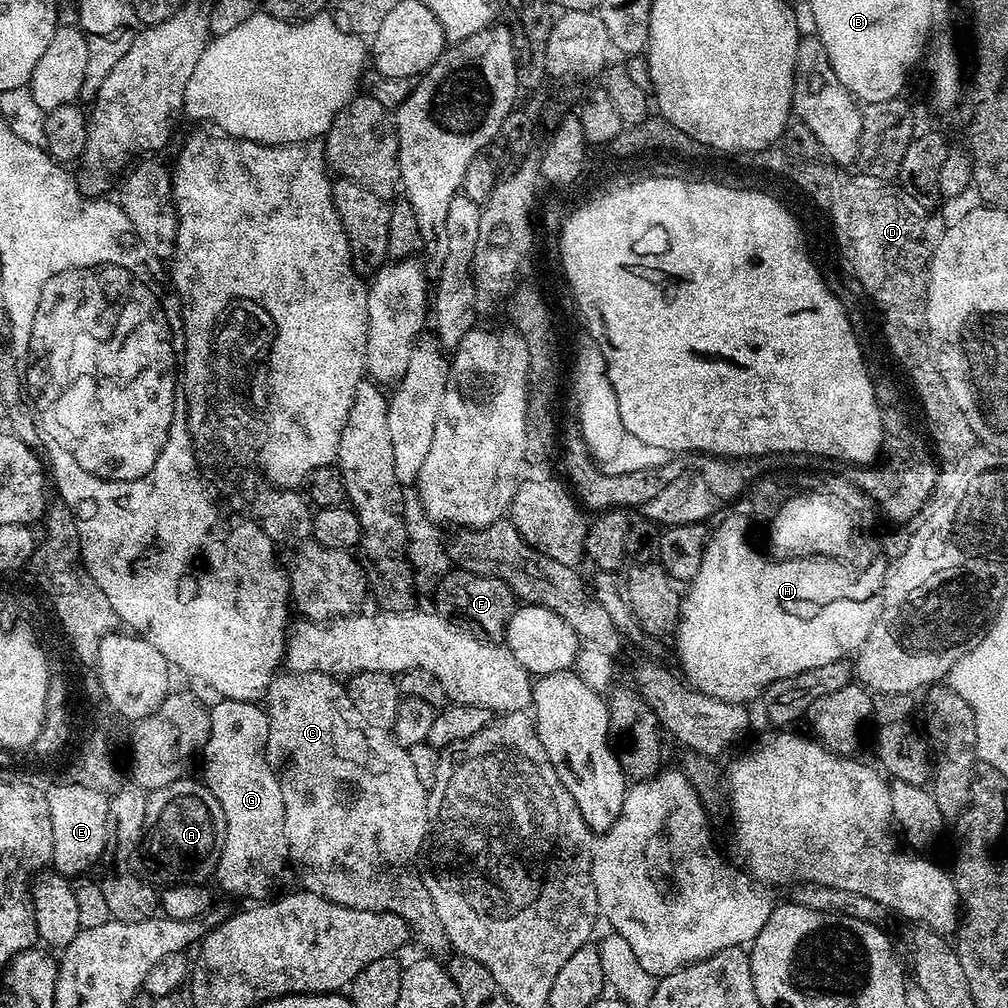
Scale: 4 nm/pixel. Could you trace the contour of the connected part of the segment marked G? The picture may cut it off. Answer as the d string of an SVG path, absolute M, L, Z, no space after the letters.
M223 698L211 705L210 734L208 745L204 747L202 760L204 764L203 783L218 798L228 823L228 837L224 843L224 853L220 867L214 876L232 896L260 896L268 892L280 880L280 875L290 868L288 835L286 834L286 806L282 802L282 786L277 769L272 769L268 761L268 714L259 703L250 700L225 700Z

